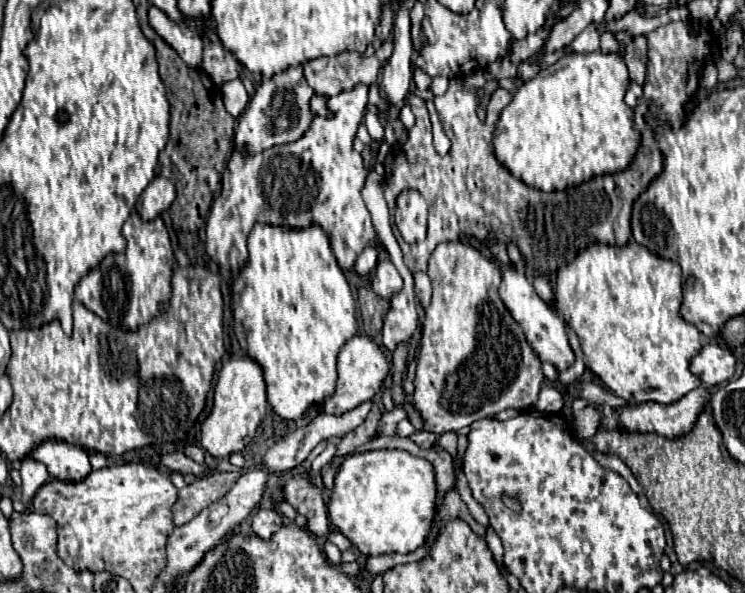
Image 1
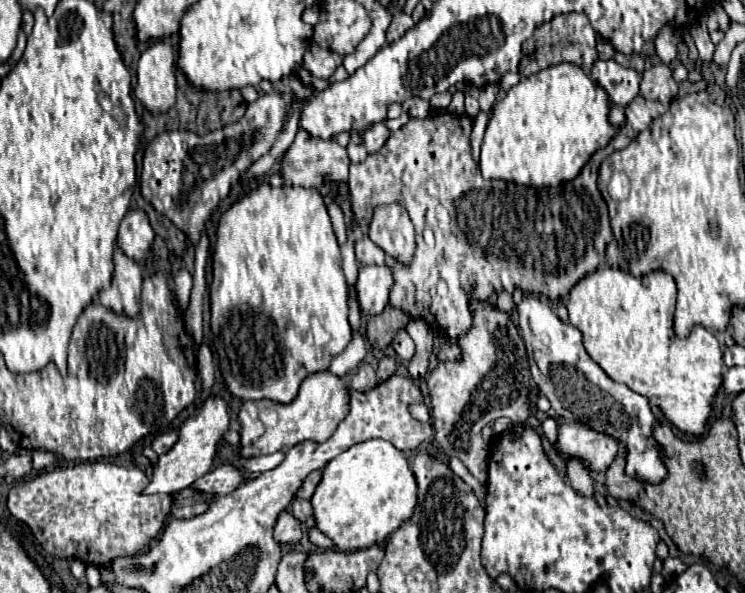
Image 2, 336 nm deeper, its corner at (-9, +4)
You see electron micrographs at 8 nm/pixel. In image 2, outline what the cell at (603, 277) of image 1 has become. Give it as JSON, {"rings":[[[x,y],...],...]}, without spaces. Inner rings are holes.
{"rings":[[[601,267],[583,277],[573,289],[567,303],[569,321],[583,333],[583,345],[589,357],[617,383],[625,383],[639,395],[649,397],[663,415],[683,433],[703,435],[707,419],[711,417],[717,391],[723,381],[723,353],[717,337],[705,327],[697,325],[687,339],[679,339],[673,331],[673,305],[677,287],[665,271],[653,271],[643,277],[633,277],[617,267]]]}

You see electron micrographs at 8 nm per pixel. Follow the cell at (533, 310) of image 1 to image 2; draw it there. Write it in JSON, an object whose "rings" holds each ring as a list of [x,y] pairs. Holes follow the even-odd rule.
{"rings":[[[525,295],[517,305],[519,331],[527,347],[533,381],[539,387],[541,397],[547,397],[553,411],[567,419],[579,421],[593,431],[611,435],[625,449],[625,473],[643,483],[661,483],[667,477],[661,451],[653,439],[655,415],[649,407],[649,399],[631,391],[627,385],[613,381],[585,351],[581,331],[573,325],[565,325],[547,303],[535,295]]]}

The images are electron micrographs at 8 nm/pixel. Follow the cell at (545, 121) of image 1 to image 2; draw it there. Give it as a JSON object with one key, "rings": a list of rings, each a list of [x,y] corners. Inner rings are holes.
{"rings":[[[559,63],[521,79],[491,111],[481,143],[483,177],[527,187],[557,187],[575,179],[589,157],[617,133],[607,119],[609,107],[607,93],[573,63]]]}

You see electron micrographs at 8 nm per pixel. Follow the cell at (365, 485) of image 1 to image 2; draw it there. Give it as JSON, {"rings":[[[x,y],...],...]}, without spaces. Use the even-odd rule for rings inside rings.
{"rings":[[[385,439],[357,443],[331,459],[311,497],[317,529],[341,551],[383,545],[387,535],[407,521],[417,503],[417,483],[407,459]]]}

